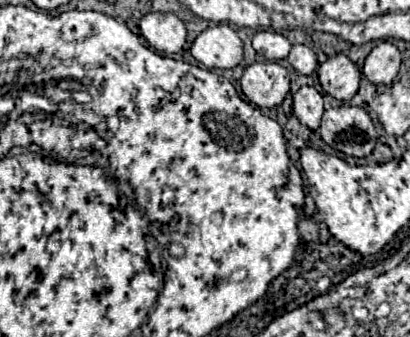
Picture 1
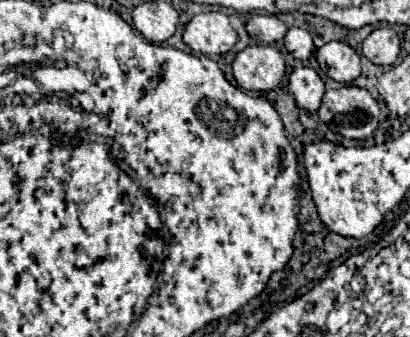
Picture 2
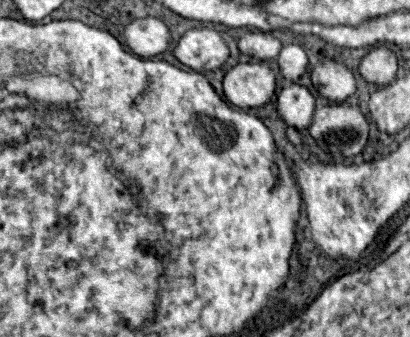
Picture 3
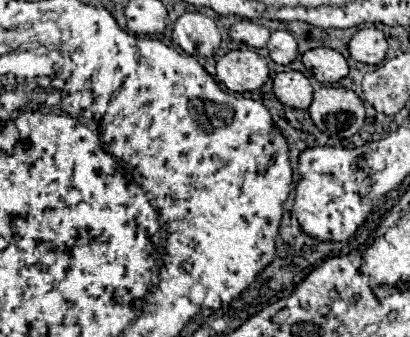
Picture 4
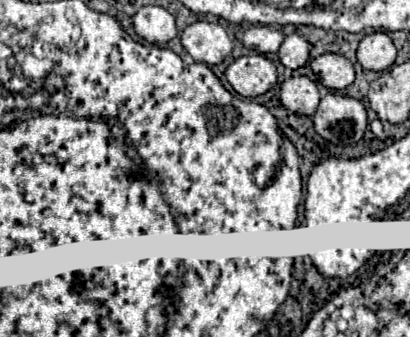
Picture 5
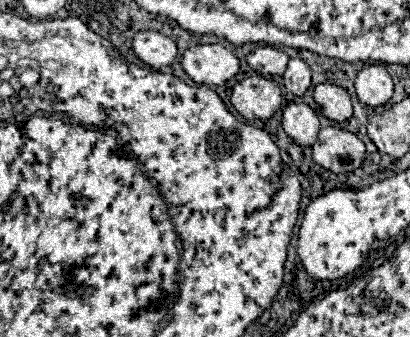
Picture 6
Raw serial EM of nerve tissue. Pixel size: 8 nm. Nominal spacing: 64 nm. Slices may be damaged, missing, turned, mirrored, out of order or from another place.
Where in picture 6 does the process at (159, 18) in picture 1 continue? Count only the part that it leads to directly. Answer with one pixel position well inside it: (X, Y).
(157, 50)

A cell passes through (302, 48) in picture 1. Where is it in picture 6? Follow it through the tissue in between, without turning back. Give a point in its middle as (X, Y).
(297, 78)

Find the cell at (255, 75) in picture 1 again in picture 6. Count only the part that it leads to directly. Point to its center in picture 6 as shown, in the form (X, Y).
(257, 97)

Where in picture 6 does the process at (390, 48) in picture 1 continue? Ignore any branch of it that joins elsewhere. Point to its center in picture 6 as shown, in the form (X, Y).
(374, 87)

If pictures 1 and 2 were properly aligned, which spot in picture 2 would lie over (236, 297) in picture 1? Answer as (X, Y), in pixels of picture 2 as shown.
(235, 287)

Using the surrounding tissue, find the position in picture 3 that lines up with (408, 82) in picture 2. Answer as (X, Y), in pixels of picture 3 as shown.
(401, 98)

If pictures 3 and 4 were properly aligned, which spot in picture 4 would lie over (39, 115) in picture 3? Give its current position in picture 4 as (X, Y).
(27, 99)

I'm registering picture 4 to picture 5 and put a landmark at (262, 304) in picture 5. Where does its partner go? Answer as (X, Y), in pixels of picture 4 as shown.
(249, 265)

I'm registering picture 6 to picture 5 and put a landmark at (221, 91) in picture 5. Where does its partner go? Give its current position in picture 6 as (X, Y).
(224, 114)

